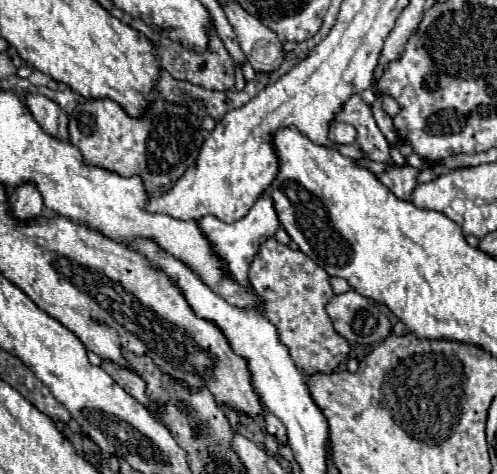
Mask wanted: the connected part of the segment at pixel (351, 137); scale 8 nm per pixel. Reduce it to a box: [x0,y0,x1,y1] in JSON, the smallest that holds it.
[330,122,356,144]

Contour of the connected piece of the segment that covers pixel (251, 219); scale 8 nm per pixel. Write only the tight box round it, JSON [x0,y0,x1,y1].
[198,192,280,286]

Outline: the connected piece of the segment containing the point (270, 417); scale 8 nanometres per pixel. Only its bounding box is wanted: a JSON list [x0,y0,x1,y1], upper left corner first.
[264,414,288,446]

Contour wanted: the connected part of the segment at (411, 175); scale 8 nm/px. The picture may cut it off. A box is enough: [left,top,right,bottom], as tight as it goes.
[380,162,420,200]

